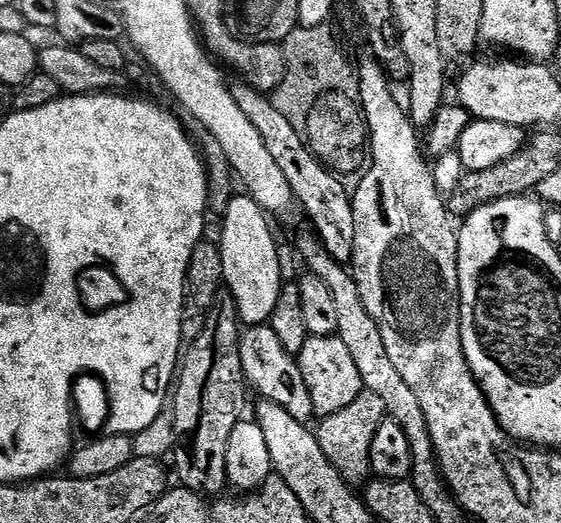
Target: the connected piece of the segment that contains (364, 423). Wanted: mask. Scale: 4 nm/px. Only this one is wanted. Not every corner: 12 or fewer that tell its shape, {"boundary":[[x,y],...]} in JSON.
{"boundary":[[365,389],[314,432],[338,475],[360,487],[386,403]]}

